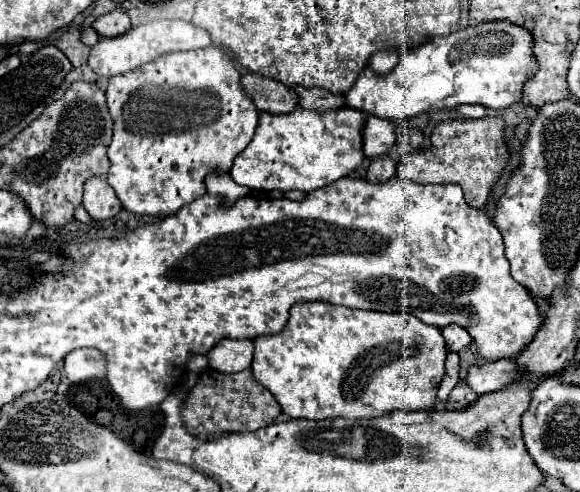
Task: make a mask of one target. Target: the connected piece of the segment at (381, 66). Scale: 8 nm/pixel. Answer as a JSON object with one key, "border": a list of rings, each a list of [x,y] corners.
{"border":[[[376,52],[370,58],[370,68],[374,68],[376,74],[388,74],[398,64],[396,52]]]}

